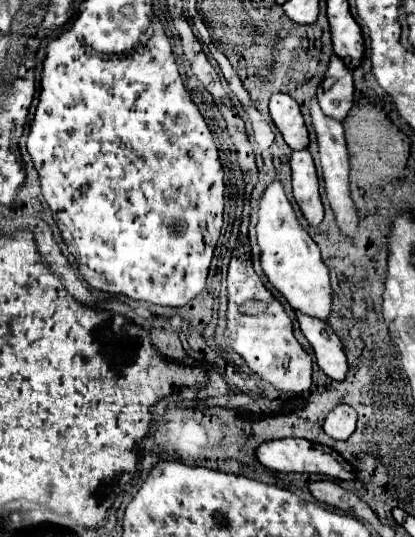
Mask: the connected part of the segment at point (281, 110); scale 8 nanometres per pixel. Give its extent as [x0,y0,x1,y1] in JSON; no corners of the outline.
[270,93,308,151]

